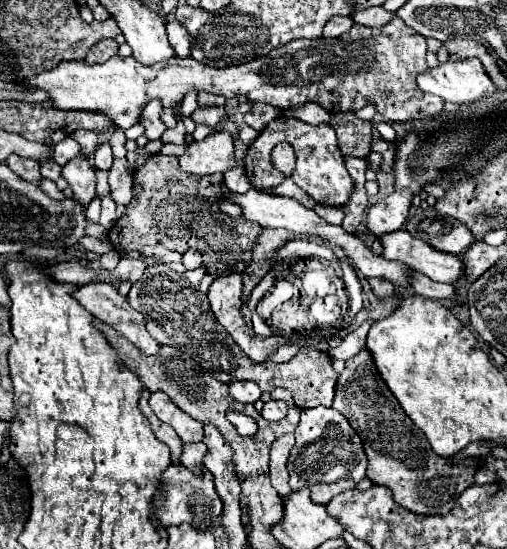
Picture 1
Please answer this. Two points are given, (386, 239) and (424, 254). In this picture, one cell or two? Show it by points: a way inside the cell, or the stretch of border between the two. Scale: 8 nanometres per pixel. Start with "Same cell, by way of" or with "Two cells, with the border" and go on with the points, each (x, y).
Same cell, by way of (405, 249), (417, 260)

